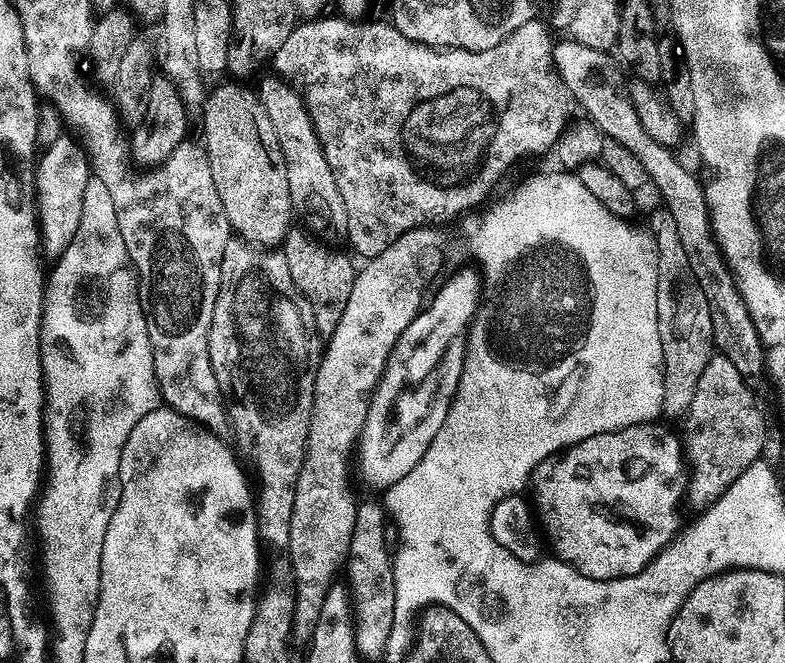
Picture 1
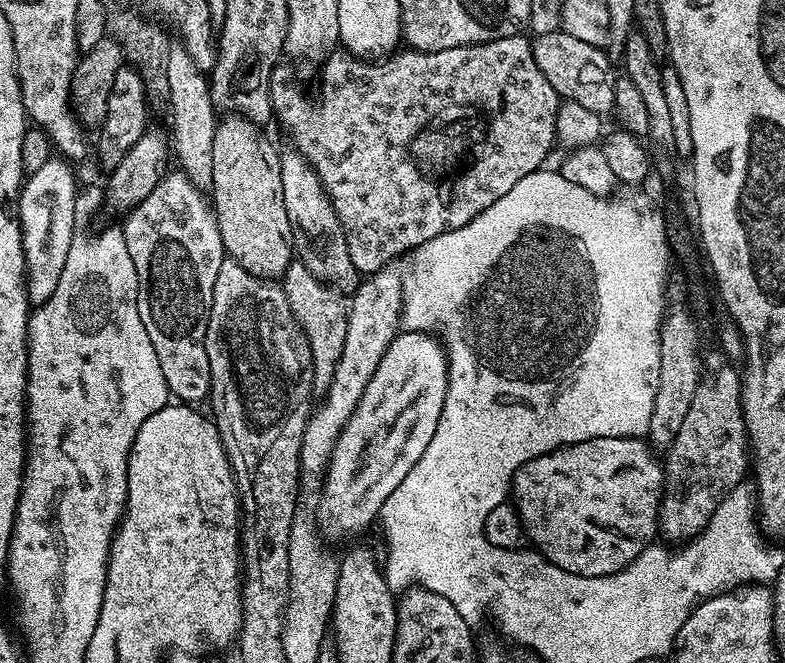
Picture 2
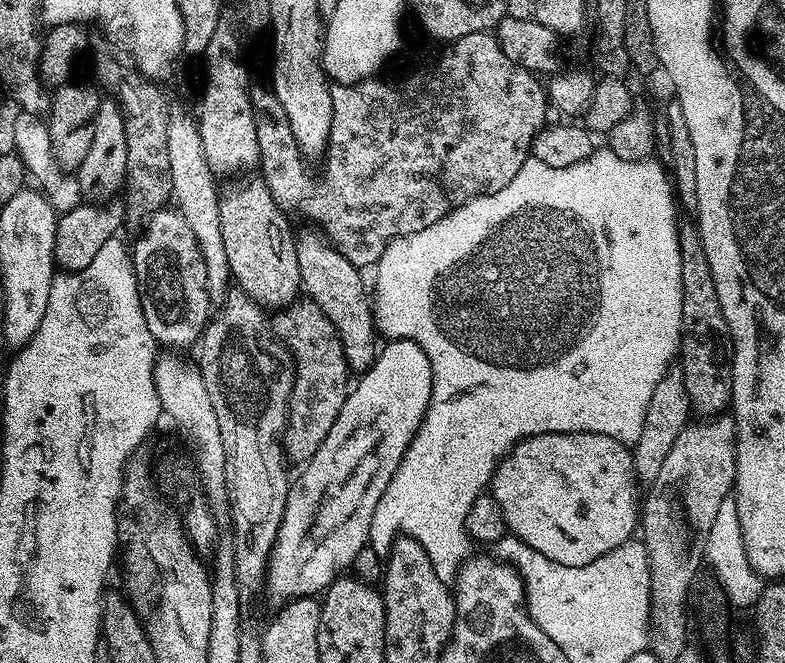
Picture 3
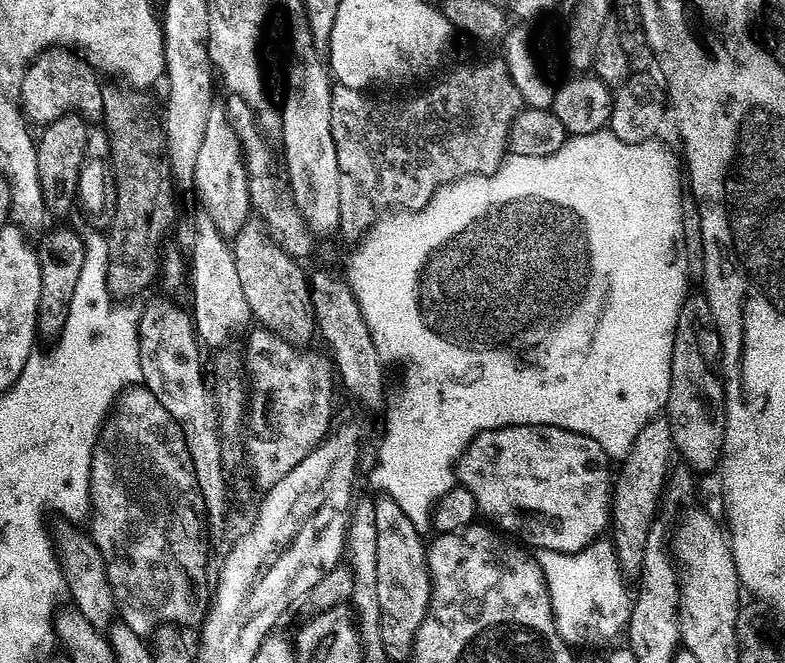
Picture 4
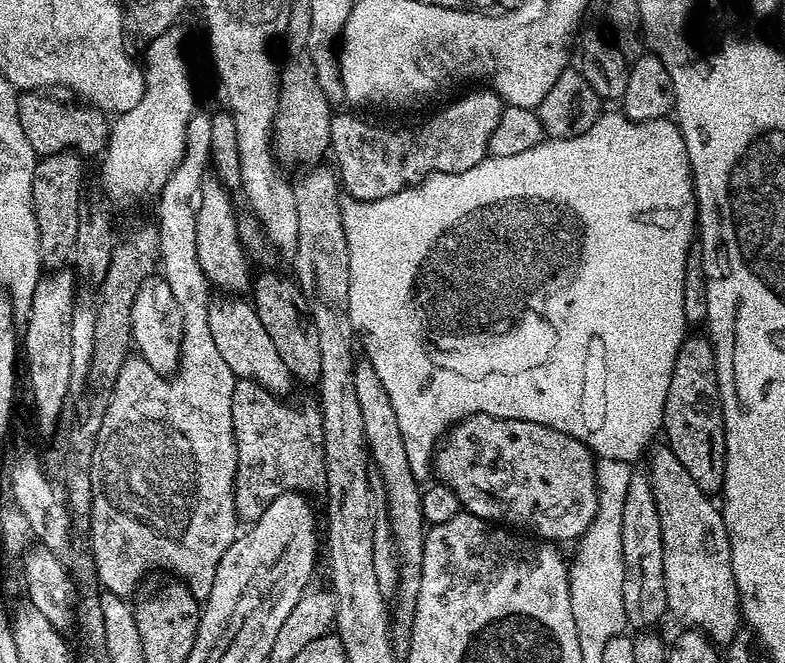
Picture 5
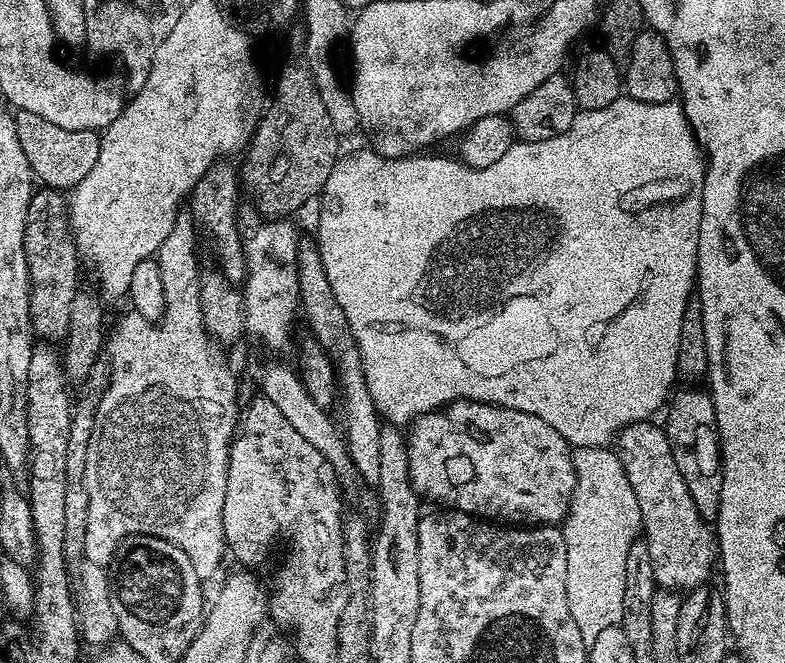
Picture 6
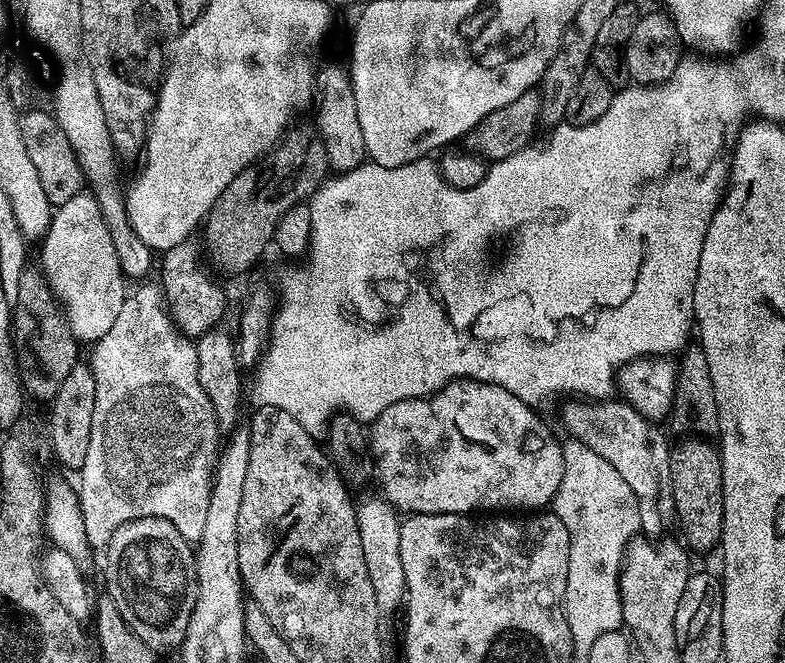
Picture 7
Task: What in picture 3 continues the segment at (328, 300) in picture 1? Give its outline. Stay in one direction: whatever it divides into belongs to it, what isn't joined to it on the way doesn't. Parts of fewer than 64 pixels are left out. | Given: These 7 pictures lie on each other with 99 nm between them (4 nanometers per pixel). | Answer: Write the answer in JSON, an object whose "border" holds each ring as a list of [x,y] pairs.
{"border":[[[297,298],[283,309],[282,316],[288,323],[288,336],[296,340],[290,344],[294,353],[294,379],[292,382],[292,401],[288,404],[288,425],[284,428],[282,447],[289,457],[299,462],[307,461],[320,449],[326,434],[330,434],[330,426],[334,426],[334,418],[342,410],[342,402],[350,391],[350,369],[344,357],[344,347],[326,314],[309,298]]]}

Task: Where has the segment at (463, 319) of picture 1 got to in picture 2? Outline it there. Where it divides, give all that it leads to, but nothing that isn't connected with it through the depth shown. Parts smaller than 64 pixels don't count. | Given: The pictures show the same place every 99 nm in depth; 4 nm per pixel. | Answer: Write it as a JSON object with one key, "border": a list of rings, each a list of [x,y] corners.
{"border":[[[400,330],[390,342],[378,370],[366,382],[356,409],[336,439],[323,473],[320,520],[325,533],[360,532],[379,517],[386,498],[406,478],[434,438],[448,385],[448,356],[431,331]]]}

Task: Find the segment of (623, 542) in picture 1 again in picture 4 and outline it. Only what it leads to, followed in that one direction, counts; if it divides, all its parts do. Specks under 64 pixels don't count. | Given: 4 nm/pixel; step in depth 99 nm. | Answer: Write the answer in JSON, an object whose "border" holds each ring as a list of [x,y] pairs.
{"border":[[[511,424],[505,428],[487,428],[484,432],[477,432],[476,437],[468,444],[468,449],[456,461],[454,476],[458,484],[473,495],[479,515],[481,517],[489,516],[489,518],[484,518],[491,521],[497,529],[519,538],[525,545],[531,546],[533,549],[544,548],[540,550],[548,554],[571,554],[581,552],[583,548],[588,547],[603,533],[600,532],[603,528],[607,529],[609,527],[610,478],[608,482],[608,464],[610,464],[610,457],[602,450],[602,446],[598,446],[598,442],[594,442],[594,438],[586,438],[577,432],[571,432],[565,428],[546,426],[545,424],[537,424],[535,426],[531,424]]]}

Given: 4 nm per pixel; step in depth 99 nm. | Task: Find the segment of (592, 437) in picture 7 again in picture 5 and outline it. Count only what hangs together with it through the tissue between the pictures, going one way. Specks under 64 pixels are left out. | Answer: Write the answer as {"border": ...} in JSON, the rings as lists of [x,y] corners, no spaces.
{"border":[[[667,446],[651,449],[652,457],[648,460],[646,475],[654,502],[658,508],[658,522],[662,532],[662,570],[664,571],[664,589],[668,612],[676,615],[689,629],[703,632],[713,644],[727,646],[737,639],[736,631],[742,628],[740,615],[740,591],[734,582],[734,566],[730,554],[730,538],[724,525],[723,511],[711,495],[703,492],[690,478],[682,463]]]}

